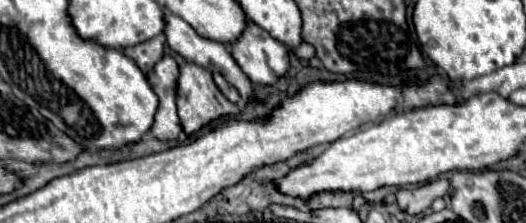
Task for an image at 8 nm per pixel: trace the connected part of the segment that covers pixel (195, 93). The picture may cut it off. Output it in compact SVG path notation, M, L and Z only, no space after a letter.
M185 62L183 66L179 66L179 80L177 80L177 108L179 108L179 118L181 118L181 126L185 130L185 134L193 134L197 132L201 126L221 118L221 116L229 116L229 114L237 114L239 108L229 102L221 90L215 86L213 82L213 74L209 68L197 66L193 62Z

